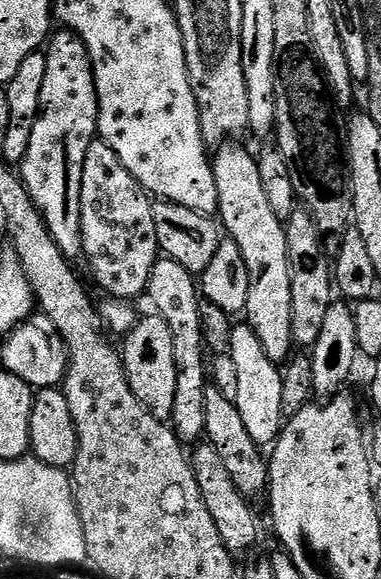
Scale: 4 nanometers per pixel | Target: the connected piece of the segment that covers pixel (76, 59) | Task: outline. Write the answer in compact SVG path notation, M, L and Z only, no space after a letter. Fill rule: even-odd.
M70 30L56 31L45 51L47 61L39 99L39 117L29 138L29 150L25 150L21 175L23 185L39 207L57 246L64 256L79 258L83 254L81 174L85 154L89 154L89 146L97 139L99 99L89 50L80 36Z

